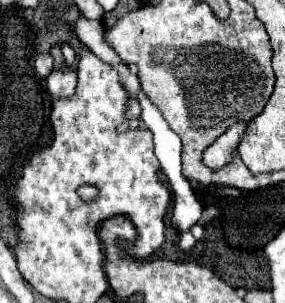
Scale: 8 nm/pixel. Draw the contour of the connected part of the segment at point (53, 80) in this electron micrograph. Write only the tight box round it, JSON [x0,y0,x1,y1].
[46,66,76,100]

